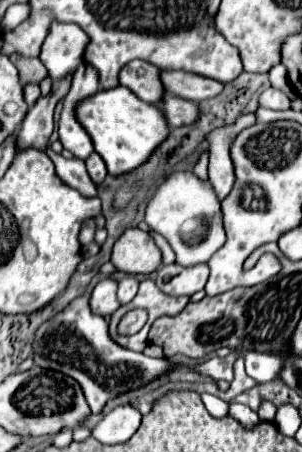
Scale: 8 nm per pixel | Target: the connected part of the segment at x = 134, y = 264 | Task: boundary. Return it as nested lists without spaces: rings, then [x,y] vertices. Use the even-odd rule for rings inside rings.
[[[127,228],[113,246],[111,262],[125,274],[147,276],[159,270],[161,250],[157,248],[151,234],[139,228]]]

